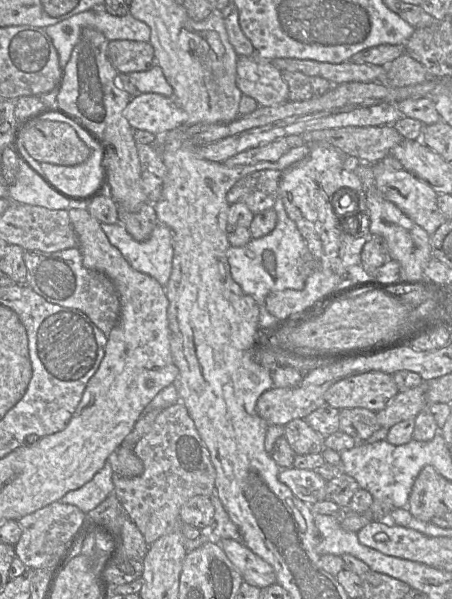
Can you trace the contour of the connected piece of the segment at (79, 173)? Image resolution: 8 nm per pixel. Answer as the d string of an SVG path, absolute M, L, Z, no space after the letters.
M68 119L68 122L79 138L90 148L89 158L75 166L60 166L50 163L40 163L40 166L45 179L58 189L73 196L90 198L104 183L106 150L74 121Z

